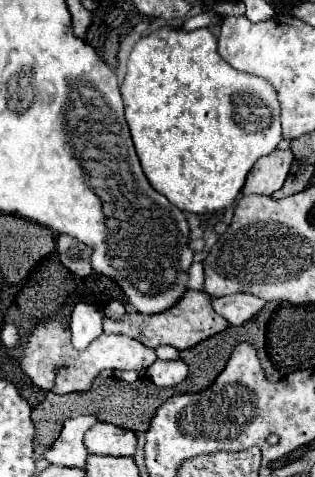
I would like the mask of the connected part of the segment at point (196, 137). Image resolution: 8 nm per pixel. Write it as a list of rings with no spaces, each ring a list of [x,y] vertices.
[[[163,27],[143,37],[131,51],[121,95],[125,119],[149,183],[185,213],[205,215],[231,207],[255,161],[275,151],[281,141],[277,93],[265,79],[239,73],[225,63],[217,53],[217,39],[207,27],[189,33]]]

